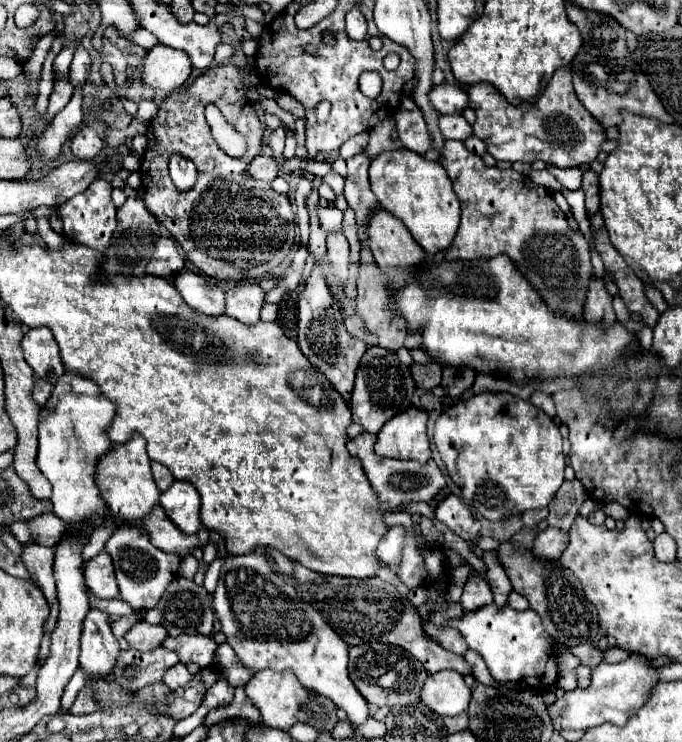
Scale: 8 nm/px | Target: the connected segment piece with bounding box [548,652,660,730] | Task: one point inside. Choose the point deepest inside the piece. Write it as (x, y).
(617, 690)

